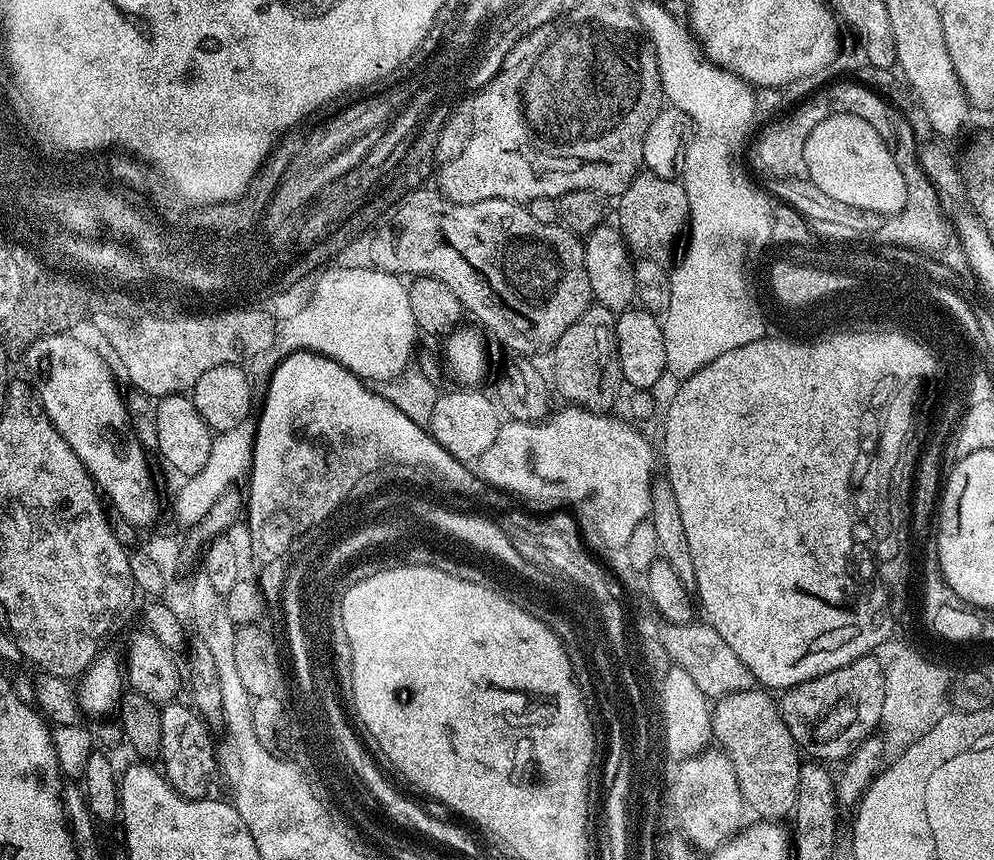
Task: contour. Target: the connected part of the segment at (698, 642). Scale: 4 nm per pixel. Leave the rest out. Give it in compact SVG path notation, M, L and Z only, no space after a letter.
M693 622L675 625L675 633L666 636L663 641L669 652L679 657L681 664L688 668L690 678L694 678L694 683L704 696L721 698L754 688L746 662L742 662L742 658L738 658L738 654L726 646L726 638L722 638L722 634L718 634L718 630L714 630L710 624Z

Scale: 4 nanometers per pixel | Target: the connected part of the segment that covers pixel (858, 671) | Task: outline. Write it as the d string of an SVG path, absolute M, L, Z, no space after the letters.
M858 658L830 674L810 678L779 693L782 721L801 753L809 752L816 762L844 762L861 743L880 728L878 717L883 700L880 670L873 660Z

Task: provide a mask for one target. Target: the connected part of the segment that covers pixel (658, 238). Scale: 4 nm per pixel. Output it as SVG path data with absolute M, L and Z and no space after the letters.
M644 170L637 173L616 204L616 226L623 234L624 242L641 257L650 258L666 251L685 231L690 220L689 199L683 185L676 180L664 179L653 172Z

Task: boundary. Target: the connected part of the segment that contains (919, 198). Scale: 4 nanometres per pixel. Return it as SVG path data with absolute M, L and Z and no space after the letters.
M912 173L907 182L906 206L894 217L888 217L886 236L877 236L875 241L883 247L898 246L922 254L929 259L933 255L943 257L943 267L956 274L969 273L968 259L964 247L961 246L960 236L956 232L955 223L948 220L937 193L937 187L928 178Z

